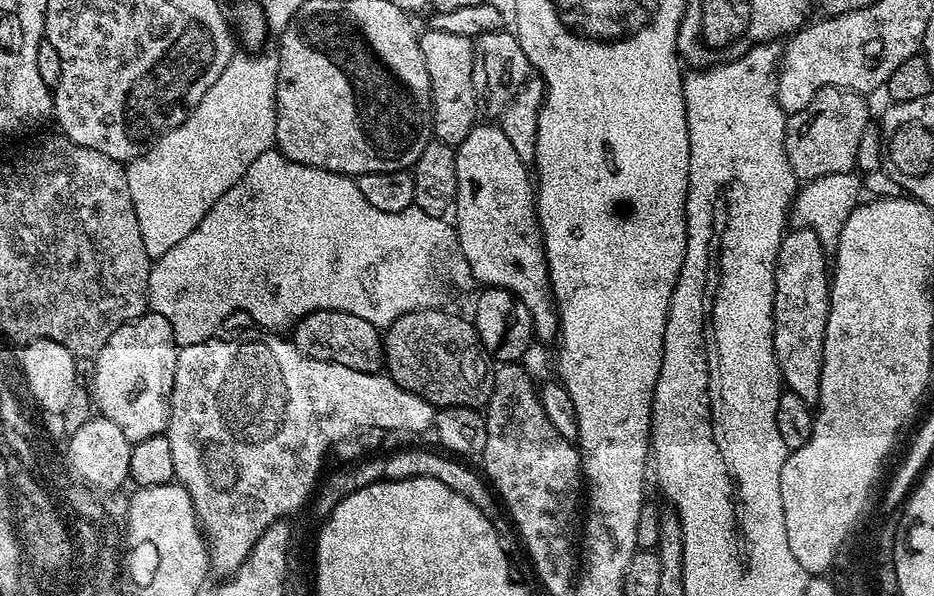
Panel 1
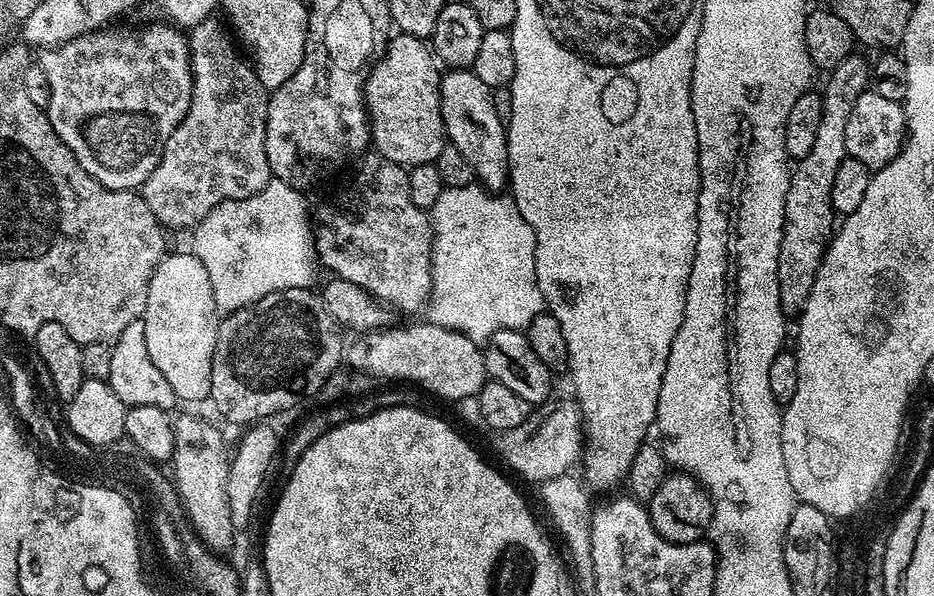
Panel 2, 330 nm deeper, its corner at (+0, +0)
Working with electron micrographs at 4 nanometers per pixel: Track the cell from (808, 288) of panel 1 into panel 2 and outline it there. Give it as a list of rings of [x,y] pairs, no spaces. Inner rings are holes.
[[[859,54],[848,56],[838,66],[827,73],[828,81],[824,84],[821,95],[821,122],[814,134],[810,154],[799,157],[800,164],[791,169],[788,189],[786,190],[786,210],[784,211],[784,237],[778,250],[778,298],[785,317],[792,318],[803,312],[804,303],[814,286],[814,278],[818,274],[820,264],[824,261],[824,249],[828,247],[834,235],[834,213],[830,202],[830,186],[834,186],[834,174],[838,166],[846,158],[846,118],[854,110],[854,102],[862,98],[862,94],[870,88],[870,64]]]

